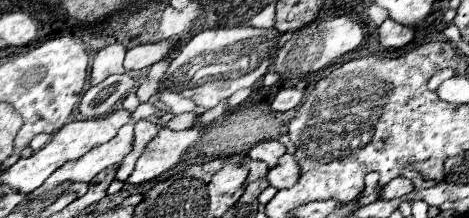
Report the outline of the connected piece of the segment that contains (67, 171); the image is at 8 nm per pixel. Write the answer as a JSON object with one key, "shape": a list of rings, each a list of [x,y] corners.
{"shape":[[[132,120],[122,126],[110,142],[92,148],[88,154],[84,154],[80,160],[64,164],[60,170],[56,170],[52,176],[46,178],[44,186],[40,186],[36,192],[28,196],[28,200],[36,200],[48,192],[52,192],[56,186],[68,184],[68,182],[90,182],[98,172],[112,164],[120,164],[124,156],[132,150],[132,134],[134,134],[134,124]]]}

